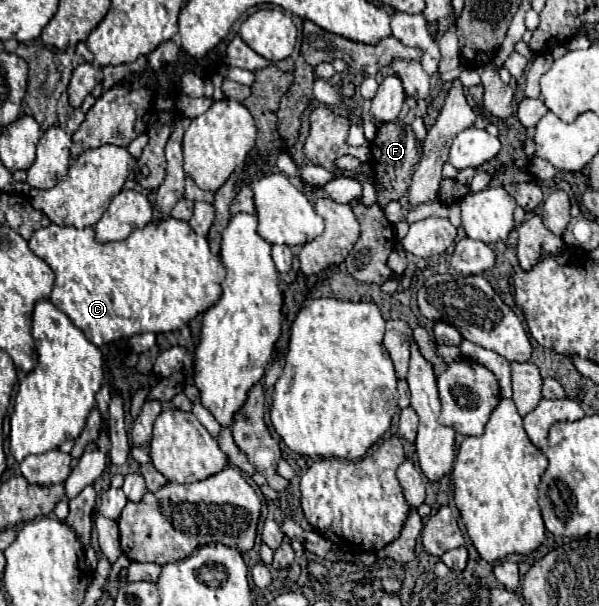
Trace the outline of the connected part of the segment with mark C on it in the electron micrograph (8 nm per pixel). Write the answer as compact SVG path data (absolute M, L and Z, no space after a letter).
M176 218L150 222L148 226L134 230L126 240L108 244L96 242L92 228L78 230L74 226L50 224L36 230L30 236L28 246L56 274L50 302L58 306L58 310L62 310L98 348L118 338L130 338L144 332L174 332L184 328L190 320L218 302L222 294L222 280L226 276L220 258L210 252L206 238L192 234L192 228Z

